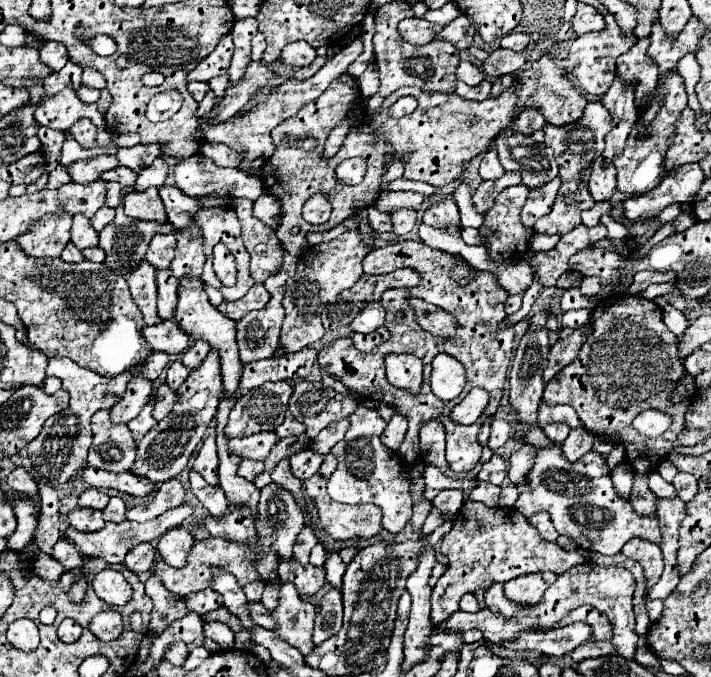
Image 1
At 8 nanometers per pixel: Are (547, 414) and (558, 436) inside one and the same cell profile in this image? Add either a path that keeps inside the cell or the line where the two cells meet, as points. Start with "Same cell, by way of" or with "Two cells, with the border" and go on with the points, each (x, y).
Two cells, with the border (542, 428), (551, 423), (566, 423), (571, 429)

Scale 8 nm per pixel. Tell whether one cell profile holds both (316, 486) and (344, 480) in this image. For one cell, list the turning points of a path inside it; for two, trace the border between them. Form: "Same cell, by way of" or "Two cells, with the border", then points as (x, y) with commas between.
Two cells, with the border (330, 454), (334, 455), (337, 460), (336, 469), (327, 481), (327, 493), (330, 495), (330, 498), (336, 502), (349, 505), (367, 503), (376, 505)

